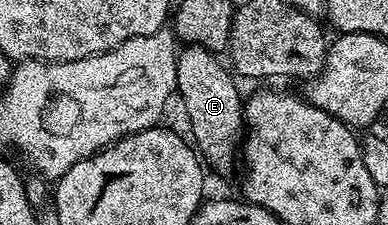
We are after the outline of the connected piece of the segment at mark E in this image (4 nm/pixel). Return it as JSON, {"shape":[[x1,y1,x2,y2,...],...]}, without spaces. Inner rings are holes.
{"shape":[[190,45,182,50,178,52,175,90,177,99,183,102,183,111,191,126,190,138,210,170,212,167,215,171,227,171,234,165,235,155,237,159,237,148,245,131,244,100,239,99,236,76,226,66,223,68,219,64,220,56,216,52]]}

